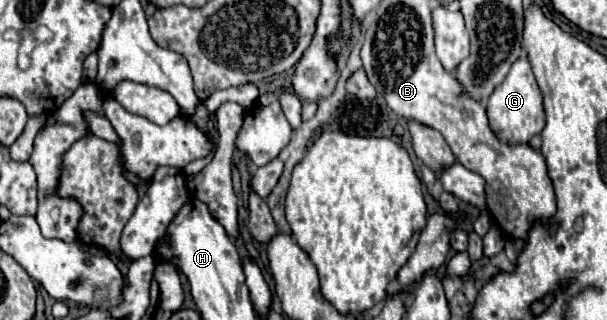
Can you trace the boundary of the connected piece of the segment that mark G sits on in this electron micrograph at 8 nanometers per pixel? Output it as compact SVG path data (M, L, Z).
M524 54L514 62L514 68L510 68L506 80L492 92L492 96L486 104L486 114L490 120L492 132L504 144L528 144L532 136L542 132L542 128L544 128L542 92L536 84L530 62Z

